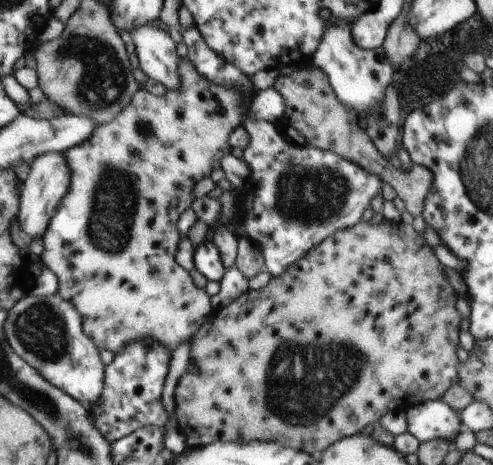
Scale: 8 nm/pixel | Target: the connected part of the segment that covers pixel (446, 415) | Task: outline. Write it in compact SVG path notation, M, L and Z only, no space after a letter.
M442 399L418 403L407 410L407 432L420 443L433 439L443 439L449 444L463 428L458 413L451 410Z

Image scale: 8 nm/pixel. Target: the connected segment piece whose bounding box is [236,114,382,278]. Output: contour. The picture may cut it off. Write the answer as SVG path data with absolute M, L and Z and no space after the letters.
M247 114L243 126L250 134L249 146L245 148L243 158L250 170L246 182L253 184L253 190L245 194L245 204L240 211L236 232L239 239L247 237L264 251L266 270L272 278L281 278L298 260L309 255L327 237L357 224L361 214L369 206L371 198L379 194L382 179L336 152L326 151L307 143L297 145L289 142L281 133L281 125L256 121Z

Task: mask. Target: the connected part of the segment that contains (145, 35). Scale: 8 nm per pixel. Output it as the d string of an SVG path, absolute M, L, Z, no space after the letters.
M160 23L135 27L128 37L135 46L139 66L146 77L163 84L168 90L182 87L180 58L177 42Z

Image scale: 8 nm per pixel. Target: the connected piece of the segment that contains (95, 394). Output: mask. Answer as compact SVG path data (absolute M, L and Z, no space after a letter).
M32 293L26 295L8 311L6 334L15 352L19 352L18 355L42 373L42 376L51 381L51 384L68 392L79 402L91 404L102 398L103 389L106 386L106 364L103 364L99 356L100 350L94 340L87 336L84 322L78 308L75 308L71 301L65 300L59 293L48 297L40 297Z

